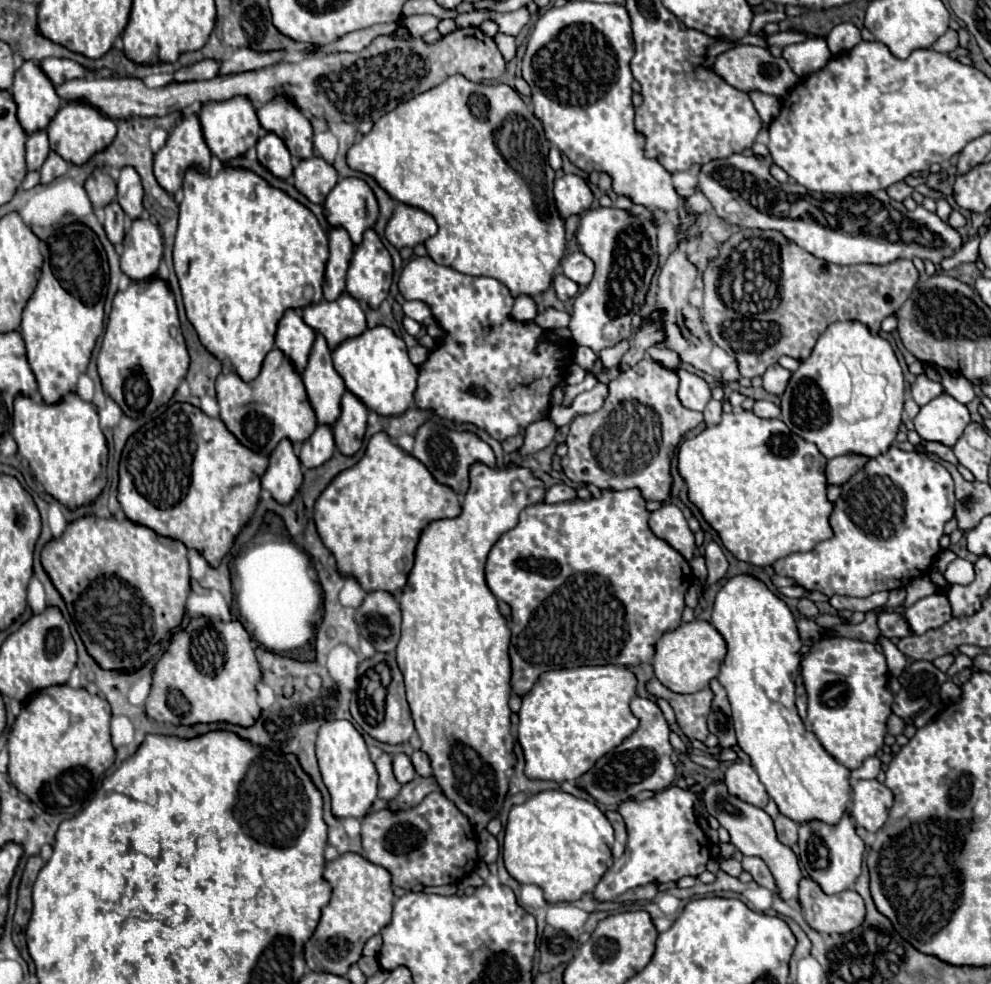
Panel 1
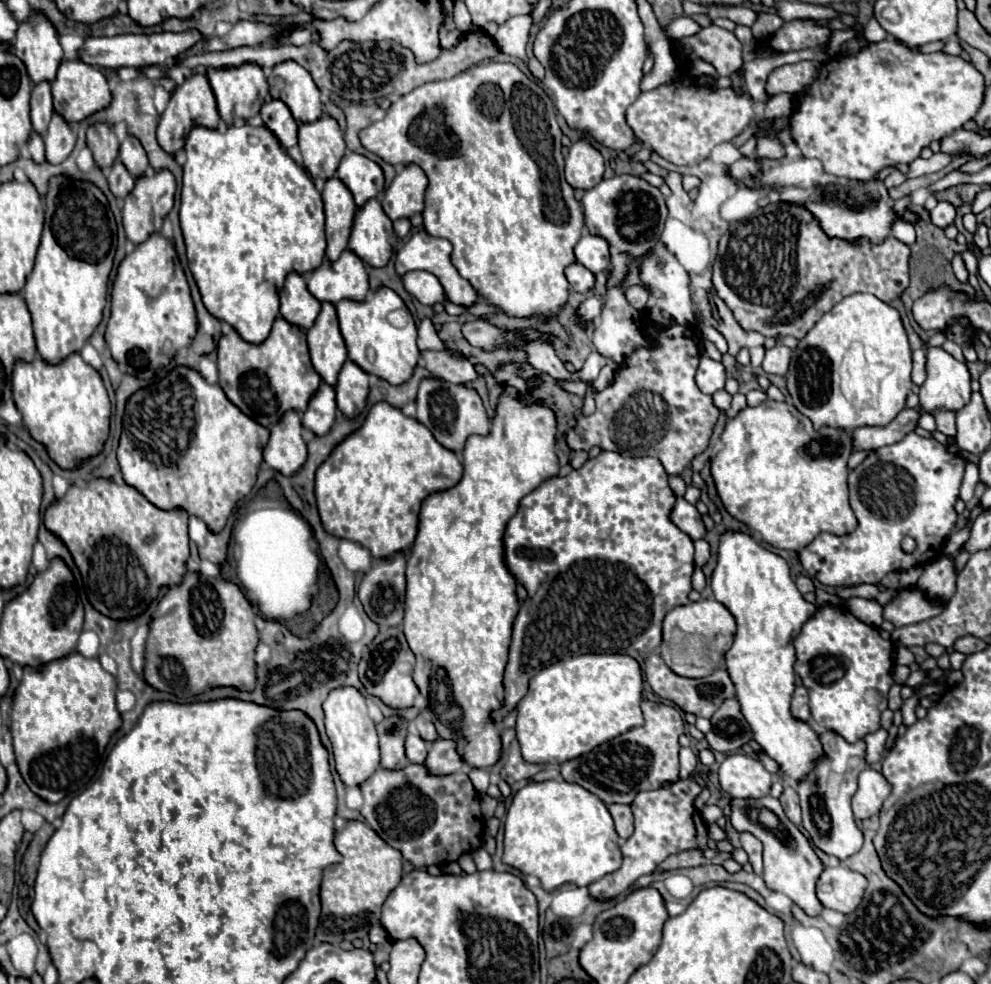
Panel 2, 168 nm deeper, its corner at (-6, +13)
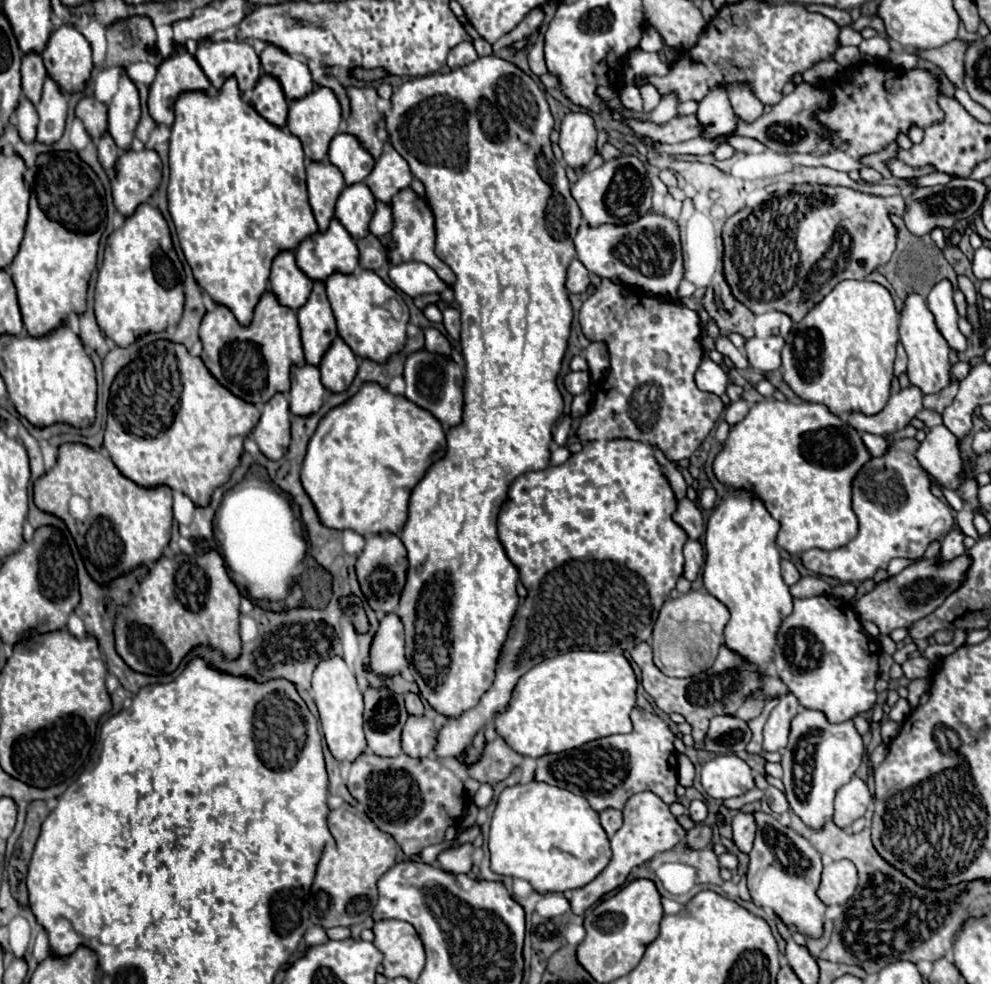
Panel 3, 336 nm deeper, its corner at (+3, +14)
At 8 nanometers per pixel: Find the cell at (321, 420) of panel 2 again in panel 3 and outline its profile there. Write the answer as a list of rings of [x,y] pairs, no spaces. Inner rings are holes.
[[[311,364],[291,368],[291,390],[289,408],[297,416],[309,416],[317,412],[323,404],[325,388],[321,384],[319,368]]]

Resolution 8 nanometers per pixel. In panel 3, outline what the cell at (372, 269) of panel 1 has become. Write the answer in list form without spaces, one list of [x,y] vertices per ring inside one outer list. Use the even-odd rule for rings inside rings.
[[[363,184],[345,186],[335,204],[335,218],[349,230],[353,238],[361,238],[369,232],[369,222],[375,214],[375,198]]]

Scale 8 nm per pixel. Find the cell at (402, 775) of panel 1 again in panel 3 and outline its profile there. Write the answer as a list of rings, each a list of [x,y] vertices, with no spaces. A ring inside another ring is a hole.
[[[409,716],[403,728],[403,752],[413,758],[431,756],[437,744],[437,728],[427,716]]]

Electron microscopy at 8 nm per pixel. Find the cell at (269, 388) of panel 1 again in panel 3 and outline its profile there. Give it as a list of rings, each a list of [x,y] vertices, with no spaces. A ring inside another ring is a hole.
[[[269,290],[263,292],[259,304],[255,306],[249,326],[241,326],[227,306],[215,304],[215,308],[203,316],[199,336],[203,342],[201,358],[211,374],[235,396],[259,408],[275,392],[289,390],[291,364],[305,364],[297,326],[297,312],[279,304],[275,294]]]

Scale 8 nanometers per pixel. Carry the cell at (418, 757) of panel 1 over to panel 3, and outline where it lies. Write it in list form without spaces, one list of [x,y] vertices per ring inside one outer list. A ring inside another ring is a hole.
[[[407,692],[405,694],[405,706],[407,706],[407,712],[409,714],[415,714],[415,716],[421,716],[423,714],[423,702],[421,702],[419,694]]]

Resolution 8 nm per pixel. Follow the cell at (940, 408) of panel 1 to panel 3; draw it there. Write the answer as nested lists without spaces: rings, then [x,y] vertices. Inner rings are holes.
[[[909,294],[903,302],[901,308],[901,322],[899,322],[899,336],[905,346],[905,352],[909,356],[909,366],[907,366],[907,376],[911,384],[919,386],[925,394],[935,394],[943,390],[951,382],[951,364],[949,364],[949,344],[941,336],[935,318],[931,310],[927,308],[927,300],[919,294]]]

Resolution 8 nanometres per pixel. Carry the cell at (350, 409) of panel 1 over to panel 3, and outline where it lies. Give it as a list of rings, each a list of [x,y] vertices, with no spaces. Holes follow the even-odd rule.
[[[337,336],[319,364],[321,382],[331,392],[343,392],[357,374],[357,358],[341,336]]]

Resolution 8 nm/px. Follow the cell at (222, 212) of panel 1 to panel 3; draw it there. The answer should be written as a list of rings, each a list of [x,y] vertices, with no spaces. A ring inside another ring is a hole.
[[[229,76],[225,80],[225,84],[215,90],[213,94],[207,94],[203,90],[191,90],[191,92],[181,92],[175,100],[175,122],[171,126],[171,138],[169,138],[169,212],[179,236],[179,244],[183,248],[183,254],[193,270],[193,276],[197,280],[199,286],[203,286],[207,290],[207,294],[213,298],[213,302],[217,304],[225,304],[235,318],[241,324],[249,324],[249,320],[253,318],[253,308],[259,302],[261,294],[267,290],[269,286],[269,268],[271,268],[271,260],[281,252],[281,250],[295,250],[297,244],[315,234],[317,232],[317,222],[313,218],[309,200],[307,200],[307,186],[305,186],[305,164],[303,164],[303,148],[297,136],[293,136],[289,130],[273,126],[271,122],[267,122],[263,116],[259,116],[259,112],[253,108],[251,102],[245,102],[235,76]]]

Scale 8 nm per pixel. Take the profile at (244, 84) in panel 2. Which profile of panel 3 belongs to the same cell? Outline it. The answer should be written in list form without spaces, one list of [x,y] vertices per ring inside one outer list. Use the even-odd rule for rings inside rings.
[[[209,40],[209,46],[199,44],[195,58],[215,88],[221,88],[229,76],[237,76],[239,88],[245,92],[261,76],[257,52],[243,40]]]

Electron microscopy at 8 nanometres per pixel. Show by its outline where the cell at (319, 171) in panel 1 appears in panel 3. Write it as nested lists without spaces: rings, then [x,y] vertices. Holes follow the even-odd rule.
[[[315,86],[307,96],[289,102],[287,128],[301,140],[307,160],[315,160],[315,162],[325,160],[329,142],[339,132],[339,124],[341,124],[341,104],[331,88]]]

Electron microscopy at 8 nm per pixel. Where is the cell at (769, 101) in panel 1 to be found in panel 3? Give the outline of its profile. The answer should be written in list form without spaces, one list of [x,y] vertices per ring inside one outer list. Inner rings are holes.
[[[851,26],[841,28],[839,42],[842,46],[858,46],[863,40],[860,32],[855,31]]]

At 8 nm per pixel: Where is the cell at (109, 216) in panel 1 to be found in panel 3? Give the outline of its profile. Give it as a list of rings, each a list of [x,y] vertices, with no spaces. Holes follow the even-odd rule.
[[[105,132],[99,140],[97,140],[97,150],[99,150],[99,162],[105,170],[113,170],[115,166],[115,160],[119,158],[119,148],[117,144],[113,142],[113,138],[109,136],[109,132]]]

